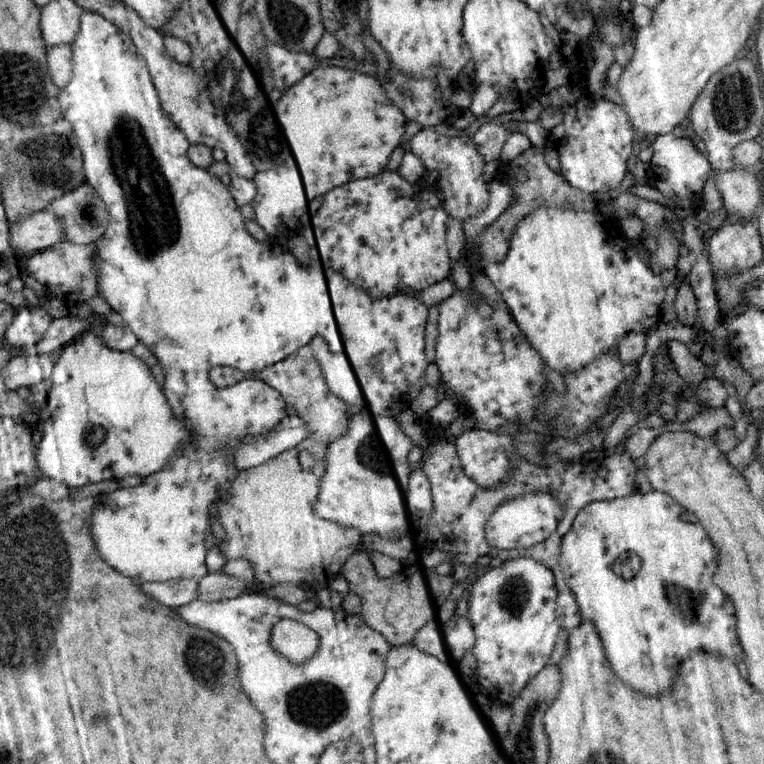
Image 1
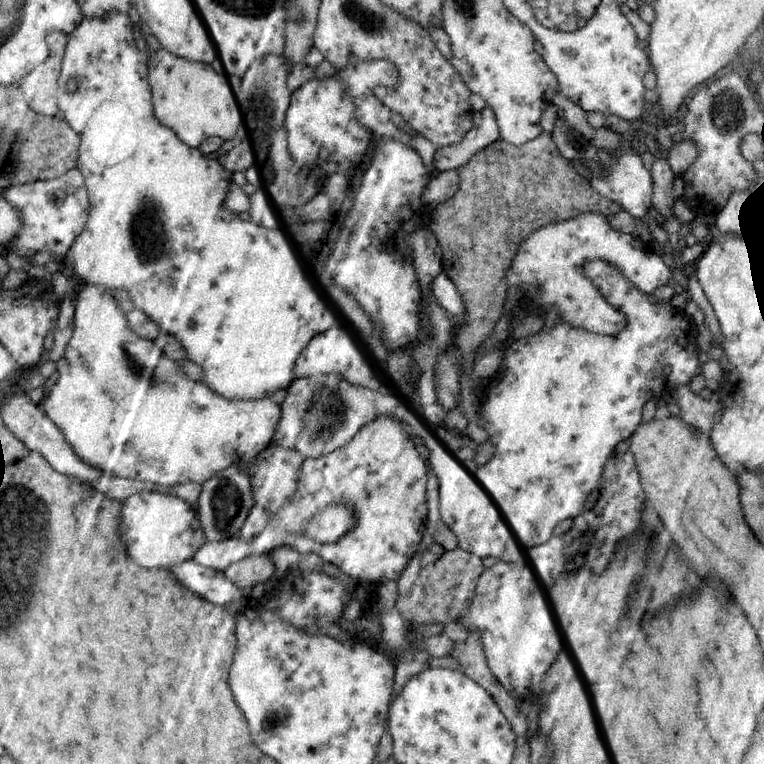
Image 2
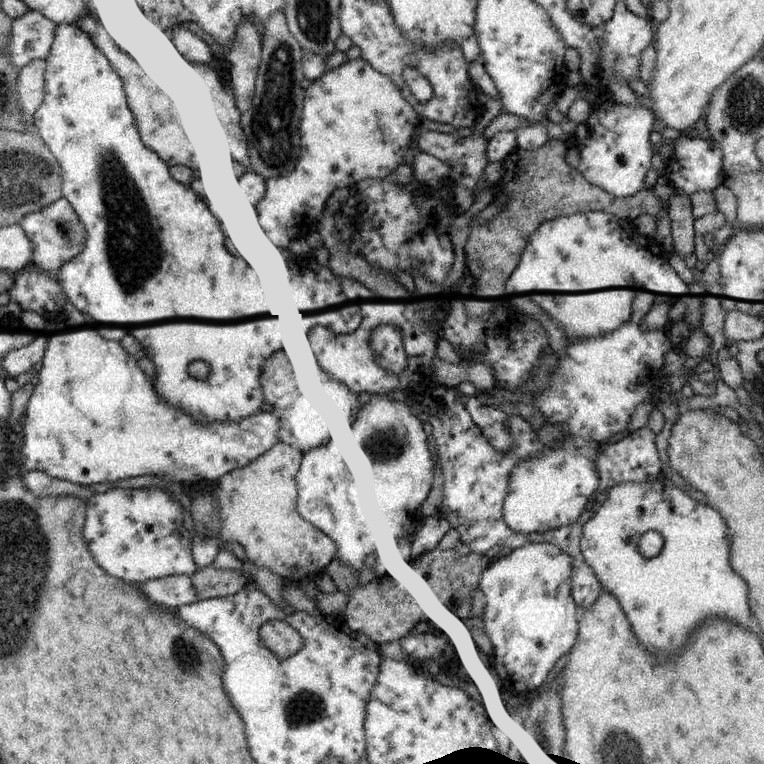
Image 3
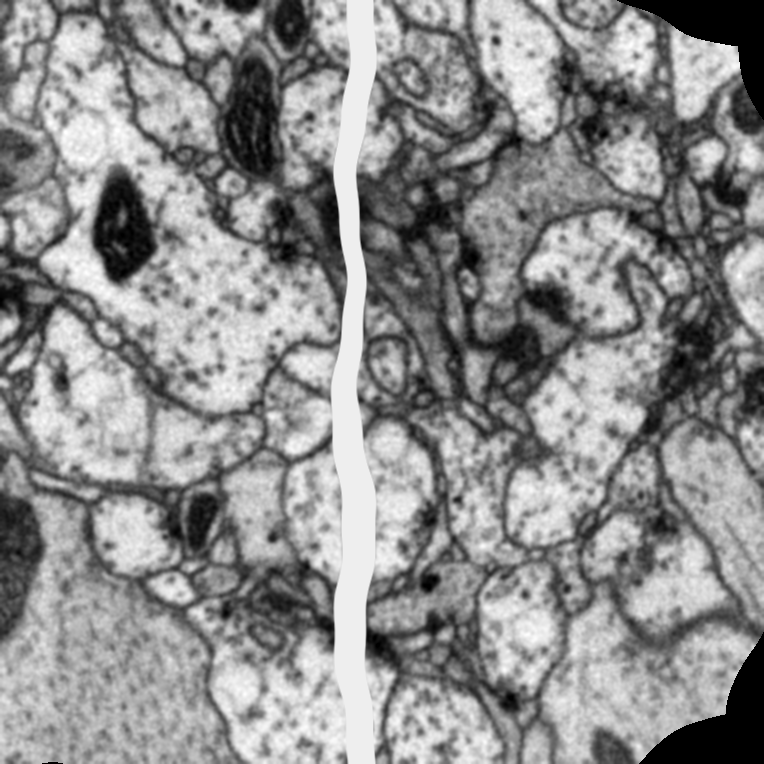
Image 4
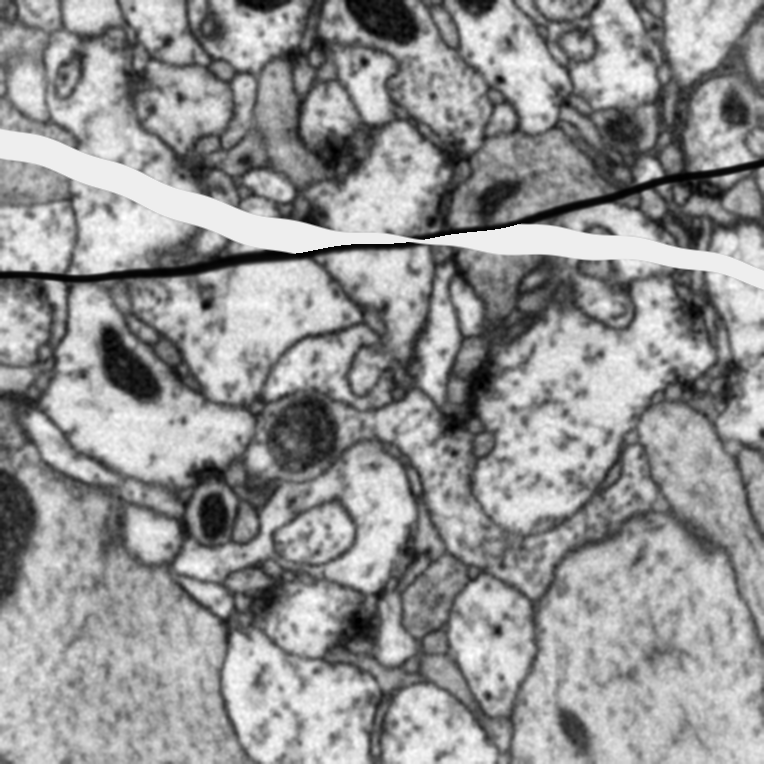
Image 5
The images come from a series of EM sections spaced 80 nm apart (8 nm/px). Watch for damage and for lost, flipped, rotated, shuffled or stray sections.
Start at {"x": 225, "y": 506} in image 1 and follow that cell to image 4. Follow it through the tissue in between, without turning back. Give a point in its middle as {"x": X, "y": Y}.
{"x": 253, "y": 490}

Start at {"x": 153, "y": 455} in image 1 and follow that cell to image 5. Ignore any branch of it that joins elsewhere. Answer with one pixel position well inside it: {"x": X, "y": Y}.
{"x": 117, "y": 402}

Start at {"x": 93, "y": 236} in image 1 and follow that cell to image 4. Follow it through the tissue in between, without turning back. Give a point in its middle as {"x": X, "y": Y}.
{"x": 38, "y": 218}

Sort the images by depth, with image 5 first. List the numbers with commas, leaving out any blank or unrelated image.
5, 2, 4, 3, 1

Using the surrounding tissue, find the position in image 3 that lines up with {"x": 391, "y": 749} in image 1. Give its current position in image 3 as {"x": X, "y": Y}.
{"x": 378, "y": 753}

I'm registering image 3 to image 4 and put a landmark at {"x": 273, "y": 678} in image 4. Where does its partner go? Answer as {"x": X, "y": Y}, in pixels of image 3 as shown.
{"x": 288, "y": 677}

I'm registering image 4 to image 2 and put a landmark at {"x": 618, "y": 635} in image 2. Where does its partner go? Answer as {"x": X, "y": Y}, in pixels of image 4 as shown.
{"x": 640, "y": 628}

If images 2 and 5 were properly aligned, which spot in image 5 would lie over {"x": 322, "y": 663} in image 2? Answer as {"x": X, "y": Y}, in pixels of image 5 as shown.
{"x": 313, "y": 678}

